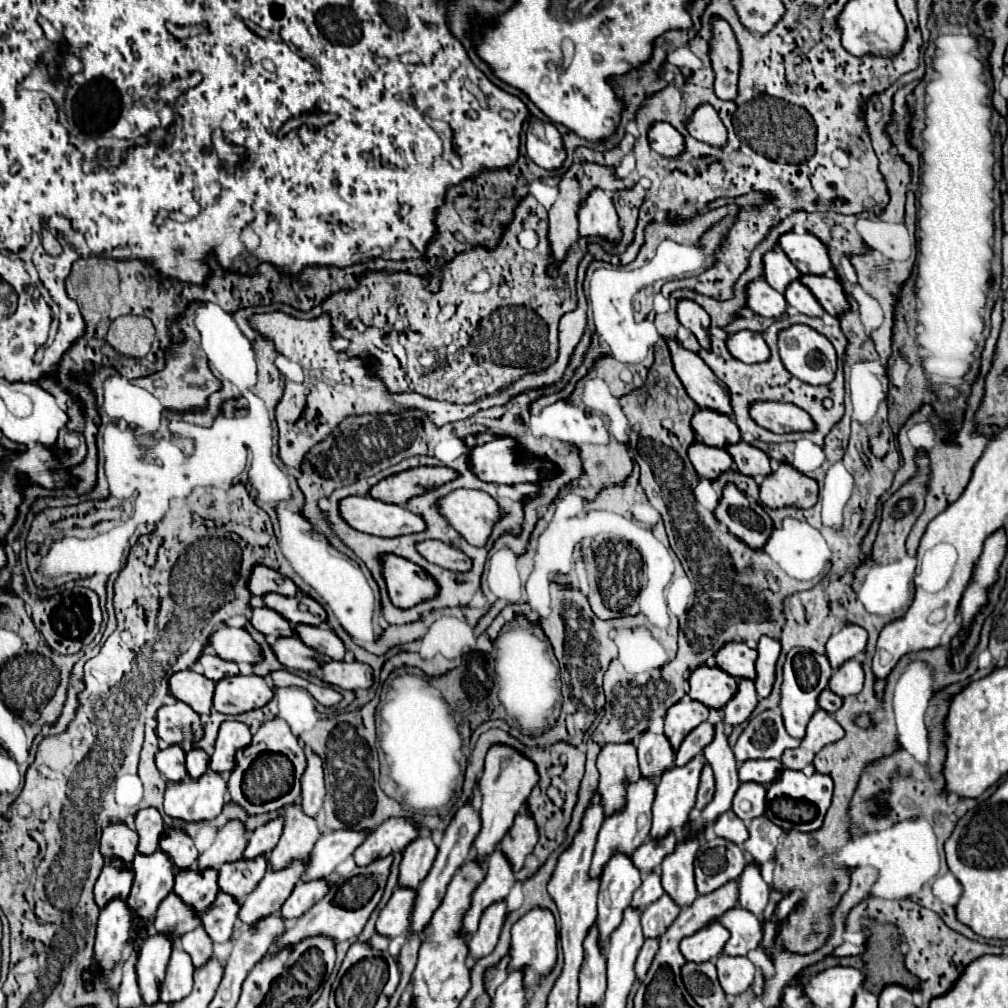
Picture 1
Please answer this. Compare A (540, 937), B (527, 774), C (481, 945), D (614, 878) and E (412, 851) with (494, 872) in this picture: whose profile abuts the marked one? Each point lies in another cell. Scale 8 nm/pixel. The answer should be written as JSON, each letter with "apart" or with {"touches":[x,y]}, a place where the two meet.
{"A":"apart","B":{"touches":[491,853]},"C":{"touches":[482,913]},"D":"apart","E":"apart"}

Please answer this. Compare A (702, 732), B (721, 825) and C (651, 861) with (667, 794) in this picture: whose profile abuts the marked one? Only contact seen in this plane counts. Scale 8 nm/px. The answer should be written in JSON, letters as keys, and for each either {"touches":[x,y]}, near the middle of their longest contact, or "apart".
{"A":{"touches":[688,761]},"B":"apart","C":{"touches":[664,835]}}

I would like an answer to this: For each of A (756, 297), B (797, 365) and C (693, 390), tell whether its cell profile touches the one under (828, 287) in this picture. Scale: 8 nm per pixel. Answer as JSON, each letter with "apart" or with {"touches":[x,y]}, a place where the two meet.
{"A":"apart","B":"apart","C":"apart"}

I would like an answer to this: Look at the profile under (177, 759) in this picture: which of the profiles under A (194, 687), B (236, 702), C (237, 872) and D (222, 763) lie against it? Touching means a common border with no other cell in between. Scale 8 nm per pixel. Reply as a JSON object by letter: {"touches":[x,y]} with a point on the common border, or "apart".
{"A":"apart","B":"apart","C":"apart","D":"apart"}

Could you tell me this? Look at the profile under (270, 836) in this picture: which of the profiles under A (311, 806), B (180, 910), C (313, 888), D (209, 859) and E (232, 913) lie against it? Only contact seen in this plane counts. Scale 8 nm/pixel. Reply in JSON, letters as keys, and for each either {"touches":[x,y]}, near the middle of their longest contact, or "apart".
{"A":"apart","B":"apart","C":"apart","D":{"touches":[246,846]},"E":"apart"}

